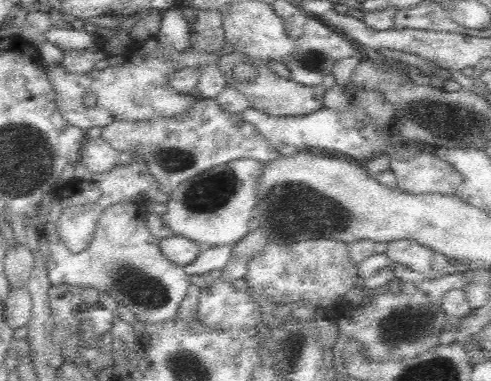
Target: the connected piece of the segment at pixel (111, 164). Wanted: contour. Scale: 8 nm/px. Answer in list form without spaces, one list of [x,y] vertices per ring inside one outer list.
[[[104,137],[87,139],[84,142],[79,163],[95,173],[105,173],[112,170],[118,164],[119,152]]]

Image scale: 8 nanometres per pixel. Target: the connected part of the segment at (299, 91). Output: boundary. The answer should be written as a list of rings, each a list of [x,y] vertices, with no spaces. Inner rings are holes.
[[[232,51],[228,54],[222,53],[222,56],[216,61],[216,67],[222,70],[226,82],[230,87],[234,87],[236,90],[244,93],[244,96],[248,99],[250,106],[256,110],[261,110],[268,114],[268,116],[304,116],[306,114],[312,114],[316,110],[320,110],[324,106],[323,98],[326,89],[332,86],[335,82],[334,76],[328,74],[320,84],[316,86],[306,86],[294,80],[284,78],[275,74],[271,68],[268,67],[268,63],[275,60],[268,60],[268,62],[262,62],[262,60],[254,60],[257,69],[257,76],[255,80],[250,82],[238,82],[232,76],[232,68],[236,62],[244,60],[252,60],[248,55],[240,53],[240,51]]]

